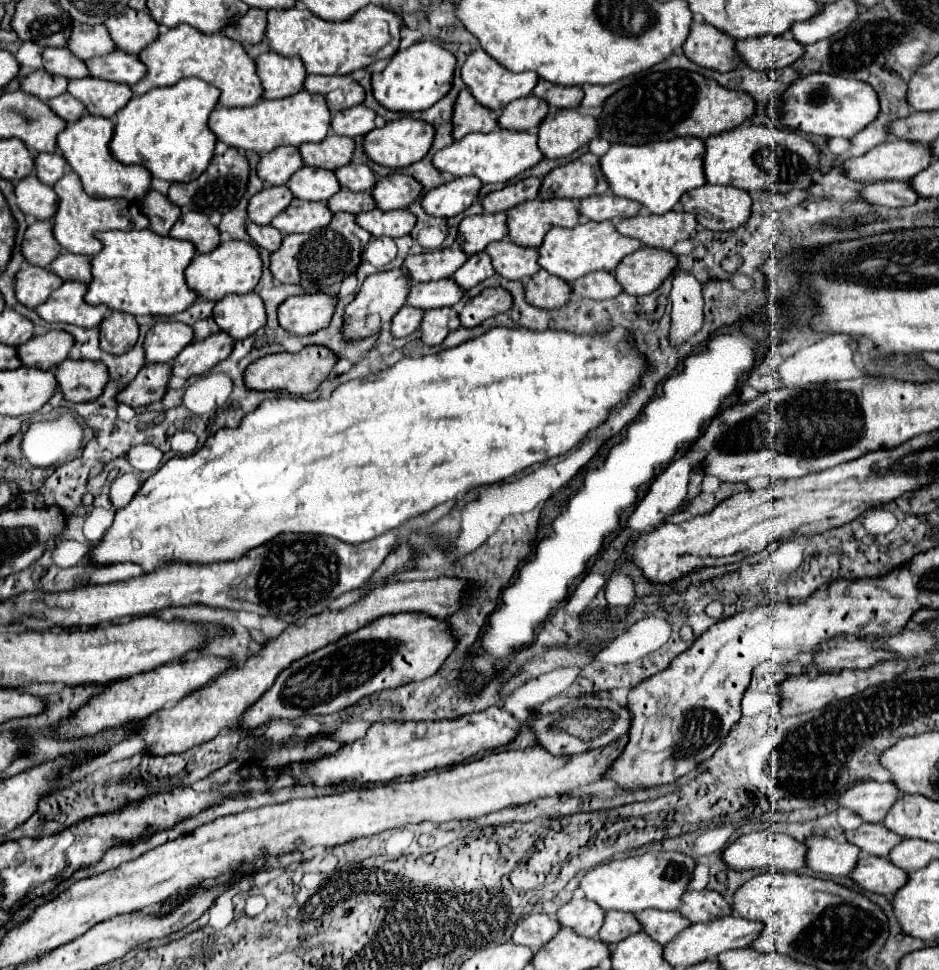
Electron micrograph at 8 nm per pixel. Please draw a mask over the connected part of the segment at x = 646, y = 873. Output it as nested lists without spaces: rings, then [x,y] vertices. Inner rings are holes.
[[[645,852],[641,856],[601,864],[601,866],[585,872],[585,876],[579,882],[579,888],[583,890],[587,900],[593,900],[605,912],[621,910],[621,912],[639,914],[647,908],[679,910],[681,896],[685,892],[685,886],[689,884],[689,874],[693,868],[695,868],[693,858],[689,858],[685,854]]]

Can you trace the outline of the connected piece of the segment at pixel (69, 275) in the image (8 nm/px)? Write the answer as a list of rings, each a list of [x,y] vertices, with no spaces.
[[[61,252],[49,266],[49,270],[61,280],[77,280],[77,282],[87,282],[91,280],[91,260],[89,256],[79,256],[71,252]]]

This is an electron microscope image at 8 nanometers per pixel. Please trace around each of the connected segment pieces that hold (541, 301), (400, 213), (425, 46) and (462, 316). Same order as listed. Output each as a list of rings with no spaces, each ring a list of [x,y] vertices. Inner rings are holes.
[[[539,270],[527,284],[525,284],[525,300],[527,304],[543,310],[561,308],[569,300],[571,288],[563,284],[563,280],[551,276],[549,272]]]
[[[379,208],[371,212],[363,212],[355,216],[355,222],[367,230],[371,236],[389,236],[389,238],[401,238],[409,234],[415,226],[415,216],[407,210],[391,210],[381,212]]]
[[[417,42],[407,50],[399,50],[387,64],[383,72],[375,72],[371,78],[371,88],[375,100],[391,112],[417,112],[427,110],[437,100],[441,100],[453,82],[455,56],[433,42]]]
[[[487,288],[475,298],[471,298],[459,312],[459,322],[463,328],[479,326],[483,320],[507,312],[511,308],[511,294],[503,288]]]

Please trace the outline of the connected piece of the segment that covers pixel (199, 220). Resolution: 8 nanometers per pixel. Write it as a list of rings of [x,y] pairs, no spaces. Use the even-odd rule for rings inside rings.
[[[193,210],[181,214],[181,218],[171,228],[169,236],[191,242],[199,254],[211,252],[219,244],[219,230],[209,222],[205,214]]]

